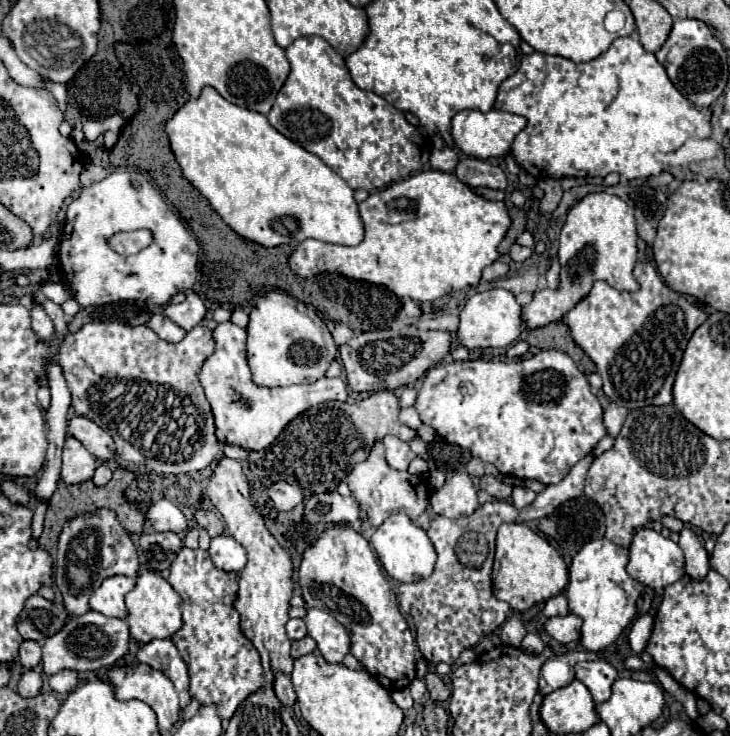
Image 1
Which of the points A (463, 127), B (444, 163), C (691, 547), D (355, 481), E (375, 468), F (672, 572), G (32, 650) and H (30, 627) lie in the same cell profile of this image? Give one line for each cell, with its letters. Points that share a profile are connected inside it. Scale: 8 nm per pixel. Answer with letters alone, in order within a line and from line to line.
A
B
C
D E
F
G
H

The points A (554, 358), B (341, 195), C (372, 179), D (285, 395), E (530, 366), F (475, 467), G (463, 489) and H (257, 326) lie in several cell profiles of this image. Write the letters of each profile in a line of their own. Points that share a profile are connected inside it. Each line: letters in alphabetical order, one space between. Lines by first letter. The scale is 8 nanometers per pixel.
A E
B
C
D
F
G
H

